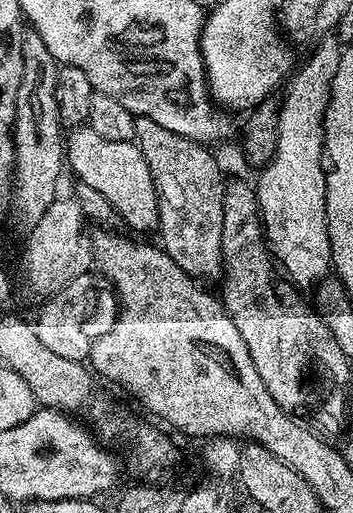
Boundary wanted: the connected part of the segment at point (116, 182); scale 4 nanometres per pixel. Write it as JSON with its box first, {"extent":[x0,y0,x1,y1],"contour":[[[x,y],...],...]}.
{"extent":[65,124,159,231],"contour":[[[84,124],[66,135],[65,162],[78,181],[89,184],[89,188],[97,188],[97,192],[101,192],[101,196],[117,208],[123,217],[124,227],[158,231],[159,197],[155,191],[155,181],[149,172],[149,164],[145,164],[145,156],[141,156],[134,141],[105,140],[105,136],[97,136],[97,132]]]}

